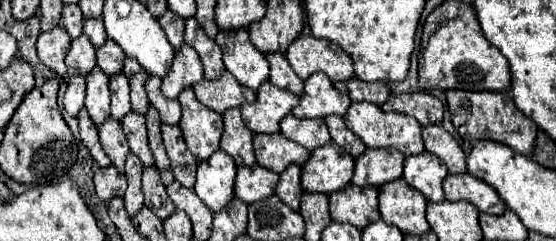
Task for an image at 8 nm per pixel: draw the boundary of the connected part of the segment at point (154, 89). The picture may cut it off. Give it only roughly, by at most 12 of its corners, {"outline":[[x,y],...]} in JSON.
{"outline":[[148,78],[148,100],[164,124],[180,122],[178,100],[164,98],[162,78]]}

